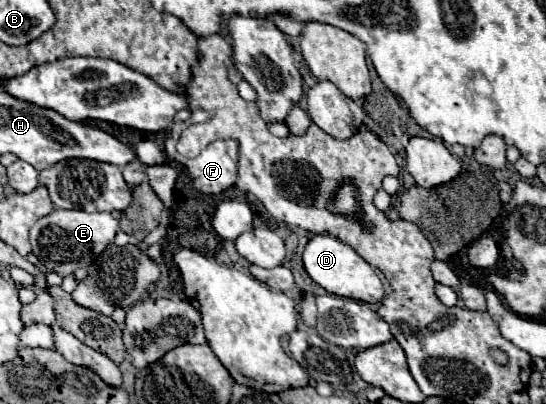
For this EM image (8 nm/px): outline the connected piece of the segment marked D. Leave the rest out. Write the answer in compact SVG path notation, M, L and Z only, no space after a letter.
M315 235L309 239L305 251L303 251L303 267L309 273L309 277L321 285L325 291L339 295L339 297L349 297L349 299L359 299L365 303L377 303L383 299L383 285L381 279L375 275L373 267L347 243L331 237L331 235Z

